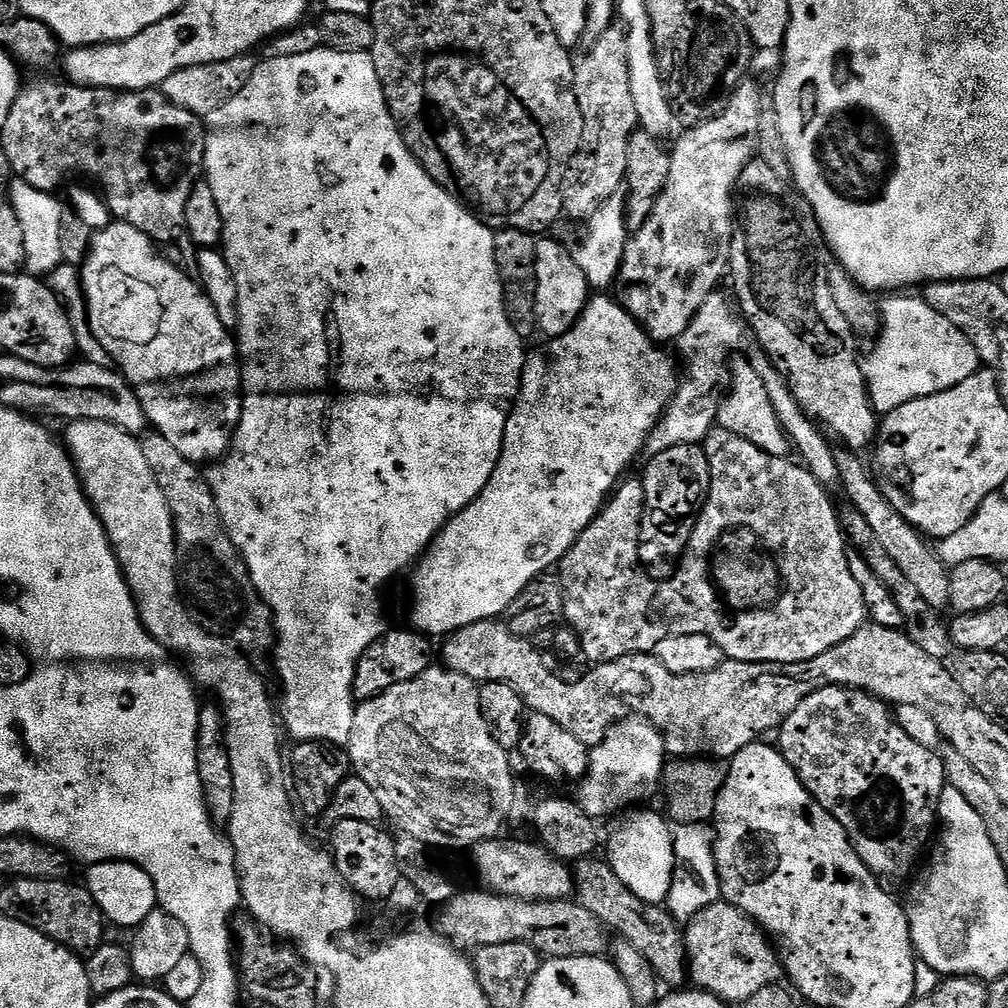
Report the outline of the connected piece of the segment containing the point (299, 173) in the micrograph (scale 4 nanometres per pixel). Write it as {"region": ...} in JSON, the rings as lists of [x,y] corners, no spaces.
{"region":[[[317,46],[309,52],[296,52],[293,56],[276,56],[273,60],[261,59],[256,65],[254,74],[246,86],[224,108],[220,108],[207,121],[206,158],[204,159],[204,176],[214,190],[214,198],[218,201],[218,210],[224,219],[224,239],[222,251],[226,262],[230,262],[230,270],[234,274],[234,282],[238,286],[238,308],[240,322],[238,325],[238,355],[240,358],[240,376],[244,380],[244,417],[236,428],[235,438],[228,452],[207,469],[208,484],[216,499],[220,516],[224,520],[224,528],[234,546],[240,551],[240,557],[246,562],[250,578],[258,590],[266,606],[272,611],[272,619],[276,625],[276,672],[280,675],[280,684],[284,687],[284,708],[282,704],[282,724],[293,736],[293,741],[324,740],[327,744],[347,745],[350,738],[350,726],[354,726],[354,674],[362,654],[379,636],[384,635],[384,587],[395,578],[399,572],[407,573],[419,561],[431,544],[433,538],[444,529],[444,524],[450,517],[456,516],[470,502],[474,502],[486,490],[486,482],[490,482],[490,474],[498,466],[498,458],[502,454],[502,442],[506,434],[506,422],[516,403],[516,395],[520,392],[520,383],[524,373],[526,359],[525,341],[510,326],[506,306],[504,305],[504,284],[498,274],[498,262],[494,254],[496,232],[489,228],[479,216],[473,216],[459,200],[450,192],[445,192],[432,179],[424,175],[424,167],[414,158],[400,134],[396,122],[390,114],[384,91],[378,78],[378,70],[374,70],[371,55],[366,52],[343,52],[333,48]]]}

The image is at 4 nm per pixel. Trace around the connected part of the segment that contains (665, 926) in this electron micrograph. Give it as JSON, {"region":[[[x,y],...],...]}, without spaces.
{"region":[[[596,859],[575,861],[574,899],[576,903],[586,906],[586,910],[590,910],[590,914],[594,914],[609,933],[630,942],[630,946],[634,946],[634,950],[638,950],[638,954],[642,954],[642,958],[646,958],[646,962],[654,966],[661,985],[672,990],[683,989],[690,973],[688,952],[684,949],[681,925],[672,917],[667,907],[642,902],[642,898],[638,898],[638,894],[634,894],[634,890],[630,890],[630,886],[626,886],[626,882],[618,878],[618,874],[614,874],[607,859]]]}

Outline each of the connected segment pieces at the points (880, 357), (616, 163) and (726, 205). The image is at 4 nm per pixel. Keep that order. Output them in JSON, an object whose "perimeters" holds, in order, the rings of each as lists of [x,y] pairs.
{"perimeters":[[[[892,294],[888,301],[880,304],[880,334],[875,341],[873,350],[863,361],[864,379],[868,382],[868,397],[872,399],[872,406],[877,413],[887,414],[893,412],[911,400],[926,398],[930,394],[938,394],[942,390],[950,390],[958,386],[958,382],[966,382],[976,372],[980,371],[982,361],[980,355],[974,350],[970,338],[954,326],[938,310],[934,310],[922,298],[916,300],[912,294]]],[[[613,26],[602,34],[602,38],[591,41],[588,54],[579,57],[576,64],[576,97],[582,110],[584,133],[576,157],[568,164],[568,173],[564,179],[564,211],[563,215],[573,216],[580,222],[587,221],[594,215],[602,202],[610,198],[610,194],[621,191],[627,174],[627,150],[630,140],[638,131],[638,110],[634,110],[634,97],[630,94],[630,50],[627,49],[627,31],[623,27]]],[[[745,82],[736,89],[736,93],[730,98],[728,108],[722,110],[722,114],[718,114],[714,118],[710,118],[706,122],[689,127],[688,132],[676,145],[670,148],[669,158],[669,177],[666,178],[664,189],[662,189],[659,197],[656,198],[656,204],[649,217],[646,218],[645,224],[636,231],[633,231],[628,237],[628,245],[624,251],[622,258],[622,266],[620,267],[620,275],[618,277],[618,299],[624,305],[624,309],[633,316],[638,323],[643,326],[648,337],[656,341],[661,346],[668,346],[668,343],[679,341],[680,336],[686,330],[686,326],[690,326],[690,322],[694,318],[694,314],[698,314],[698,310],[702,306],[702,302],[706,302],[706,298],[710,298],[710,294],[717,291],[720,279],[725,279],[726,273],[730,268],[732,258],[732,239],[734,238],[734,230],[736,229],[736,218],[734,215],[734,197],[738,192],[740,183],[740,175],[750,161],[757,155],[760,146],[760,127],[762,126],[762,112],[766,107],[764,96],[760,93],[760,88],[751,82]]]]}

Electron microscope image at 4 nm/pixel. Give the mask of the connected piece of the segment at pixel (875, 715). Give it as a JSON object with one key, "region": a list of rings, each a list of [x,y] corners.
{"region":[[[827,684],[822,690],[814,690],[814,694],[810,694],[802,702],[798,702],[794,714],[785,718],[780,728],[782,738],[778,751],[786,758],[788,765],[796,771],[808,793],[837,820],[842,826],[842,830],[846,830],[846,834],[856,848],[857,854],[862,858],[862,862],[866,862],[869,870],[881,881],[906,879],[911,874],[912,867],[915,866],[916,859],[920,856],[920,851],[927,846],[928,839],[932,836],[932,827],[935,829],[938,824],[936,808],[940,805],[940,795],[946,786],[943,759],[936,752],[926,750],[926,746],[918,746],[918,742],[914,742],[914,738],[910,738],[910,734],[906,734],[906,730],[896,723],[893,709],[878,697],[865,692],[863,688],[843,688],[837,684]]]}

